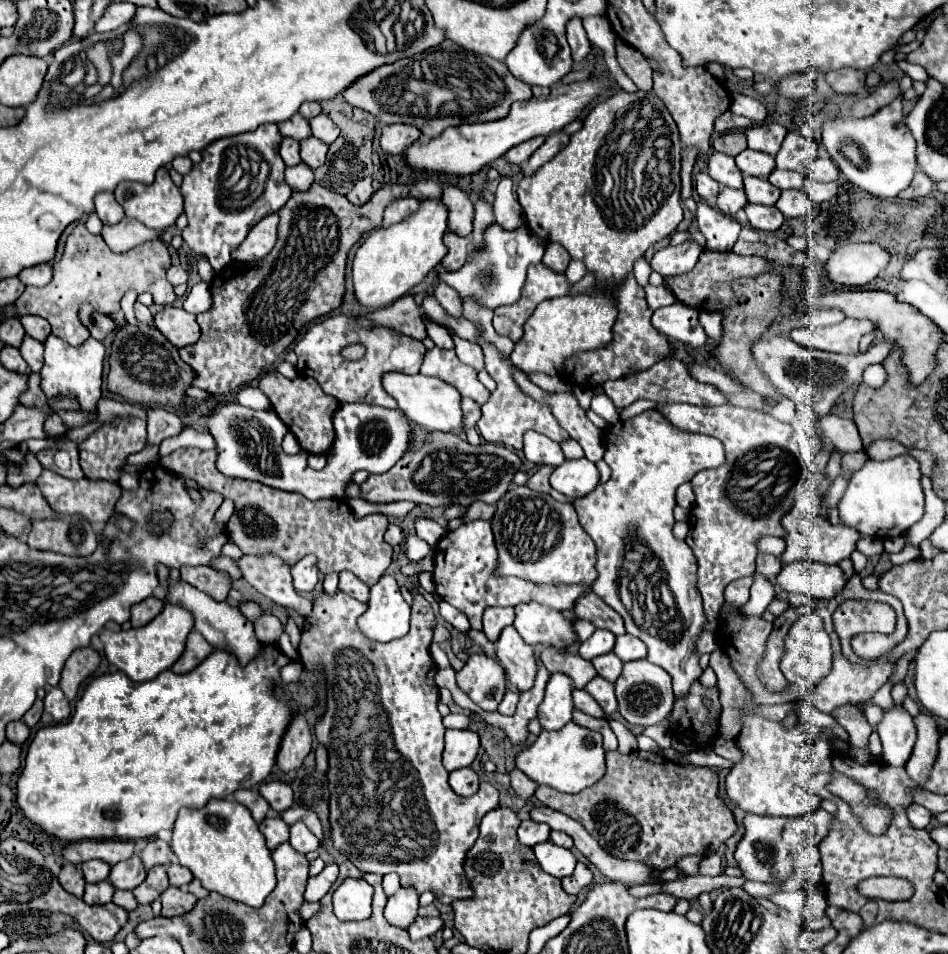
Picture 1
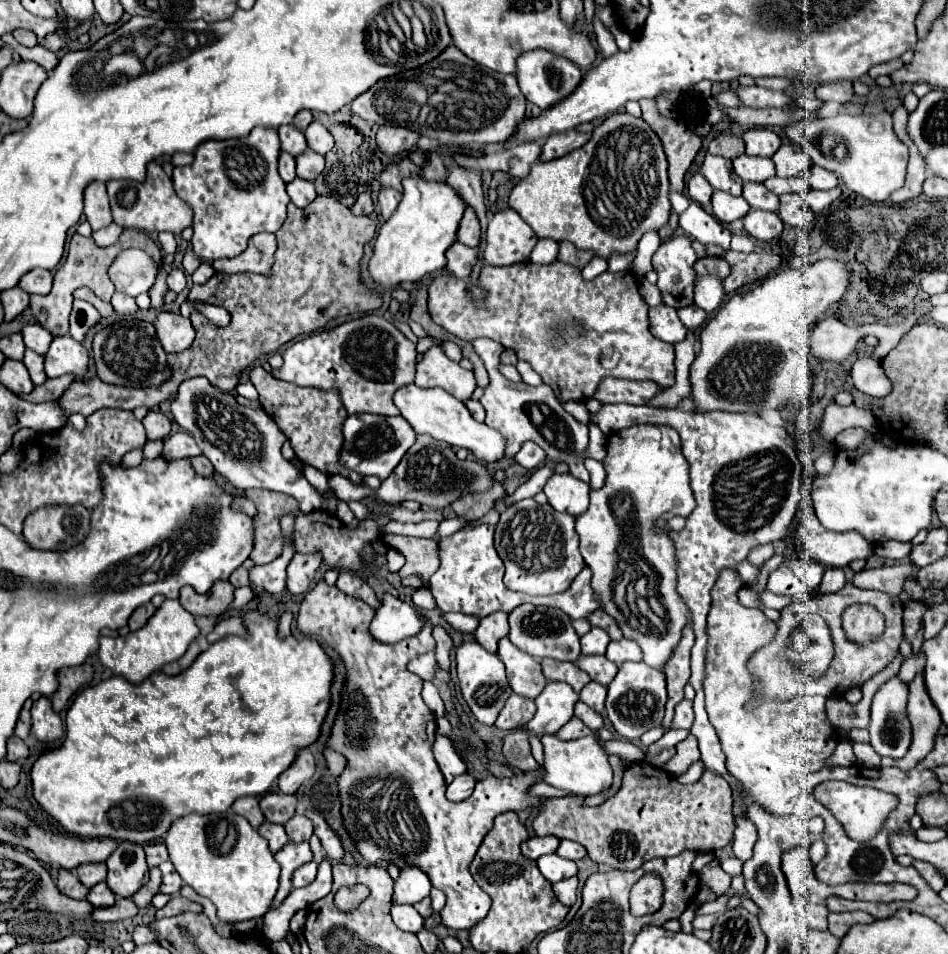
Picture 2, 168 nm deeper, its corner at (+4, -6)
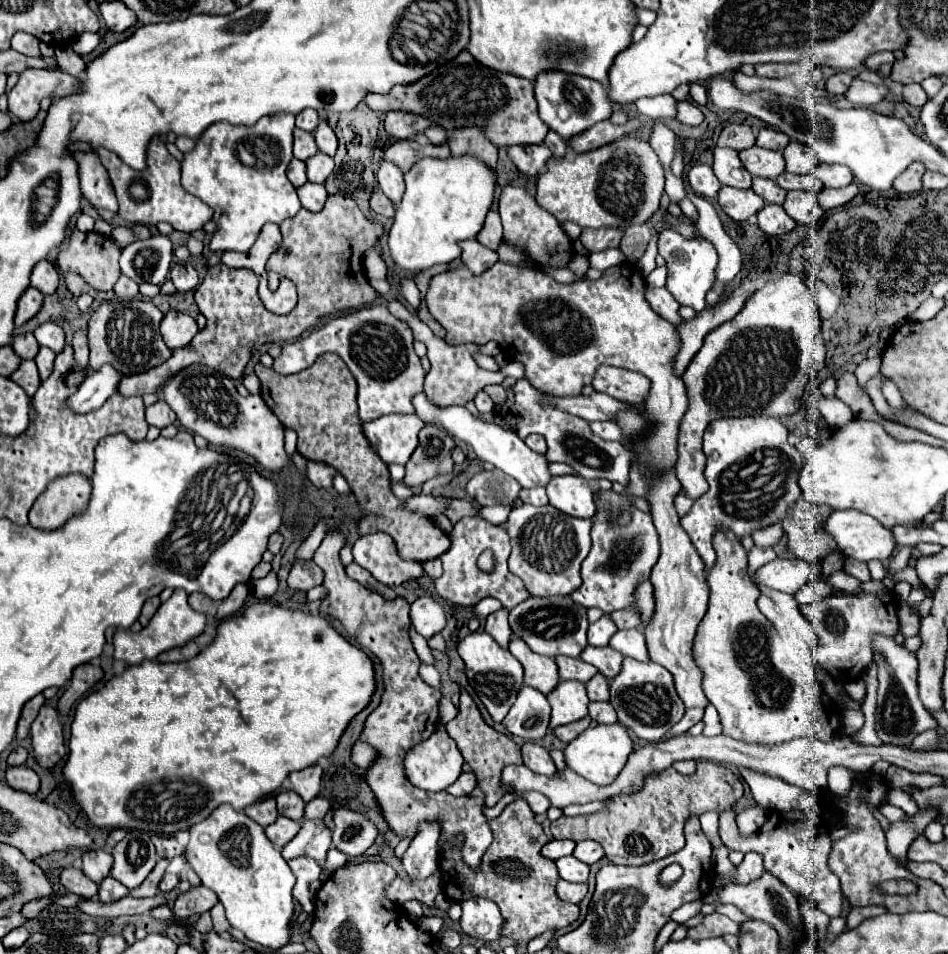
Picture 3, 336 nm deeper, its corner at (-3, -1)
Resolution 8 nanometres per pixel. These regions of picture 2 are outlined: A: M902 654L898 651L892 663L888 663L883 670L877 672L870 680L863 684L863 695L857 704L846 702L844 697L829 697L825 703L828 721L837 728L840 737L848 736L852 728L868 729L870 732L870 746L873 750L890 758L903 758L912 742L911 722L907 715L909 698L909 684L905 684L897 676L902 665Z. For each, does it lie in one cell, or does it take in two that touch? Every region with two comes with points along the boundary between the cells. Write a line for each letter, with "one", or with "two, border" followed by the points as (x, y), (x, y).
A: two, border (896, 675), (886, 679), (871, 697), (870, 719), (867, 727)

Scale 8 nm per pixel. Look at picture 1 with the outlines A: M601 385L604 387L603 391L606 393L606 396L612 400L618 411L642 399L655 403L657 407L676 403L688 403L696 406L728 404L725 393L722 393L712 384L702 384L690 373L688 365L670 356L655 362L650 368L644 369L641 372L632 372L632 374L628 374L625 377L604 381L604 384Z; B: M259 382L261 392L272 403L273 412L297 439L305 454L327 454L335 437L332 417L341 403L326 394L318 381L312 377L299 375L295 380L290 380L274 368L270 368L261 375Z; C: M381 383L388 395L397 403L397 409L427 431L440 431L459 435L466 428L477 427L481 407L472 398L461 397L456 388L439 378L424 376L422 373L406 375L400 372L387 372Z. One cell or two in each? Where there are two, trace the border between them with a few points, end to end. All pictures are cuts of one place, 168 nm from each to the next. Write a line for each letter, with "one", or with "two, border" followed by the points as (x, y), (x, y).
A: one
B: one
C: two, border (461, 397), (460, 408), (463, 429)

